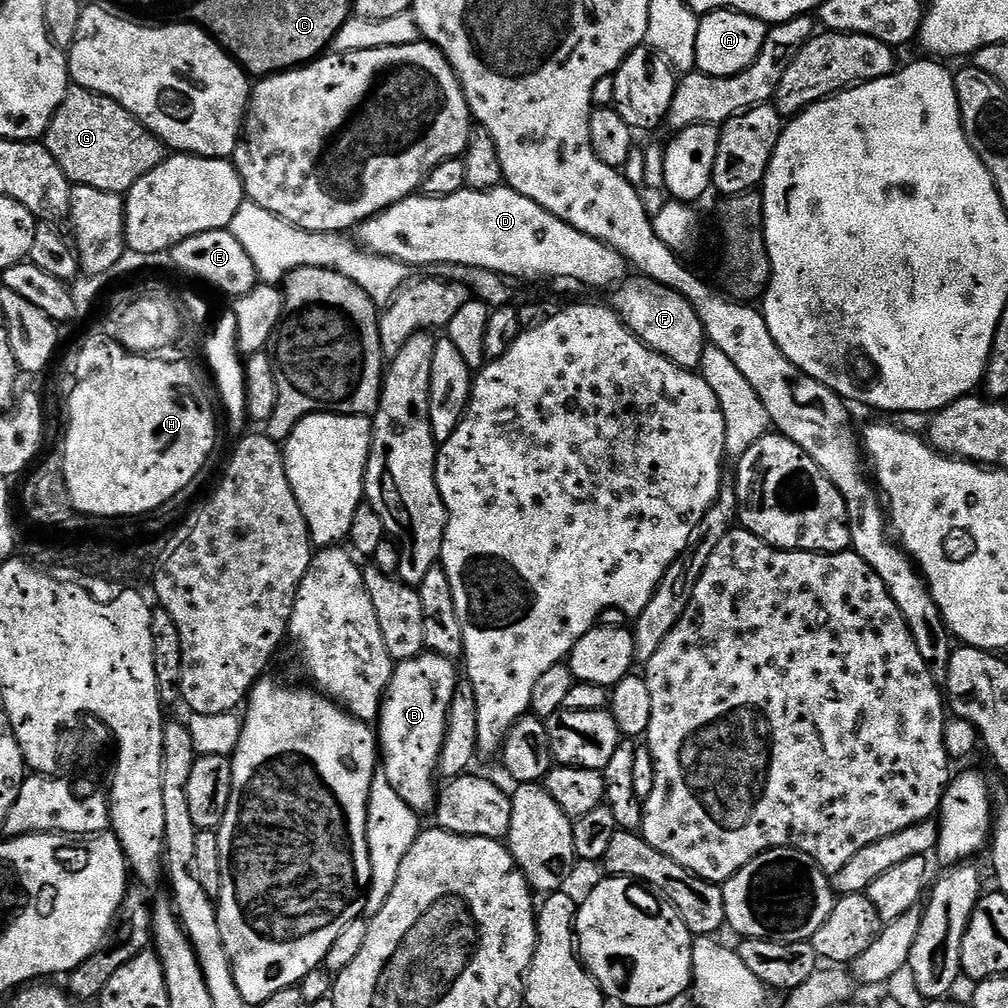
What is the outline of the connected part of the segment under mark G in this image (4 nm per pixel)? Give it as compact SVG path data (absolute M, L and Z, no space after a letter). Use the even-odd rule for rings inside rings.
M79 86L69 87L62 106L54 114L42 144L62 166L73 185L94 186L94 190L126 194L146 174L166 159L166 145L140 120L135 120L109 96Z

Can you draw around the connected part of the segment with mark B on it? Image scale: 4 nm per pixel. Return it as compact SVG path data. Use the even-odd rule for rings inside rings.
M423 651L420 655L401 660L392 669L384 701L378 717L378 760L382 774L394 786L398 798L417 814L431 813L438 795L438 769L442 746L446 742L450 702L458 673L451 659L436 652Z

